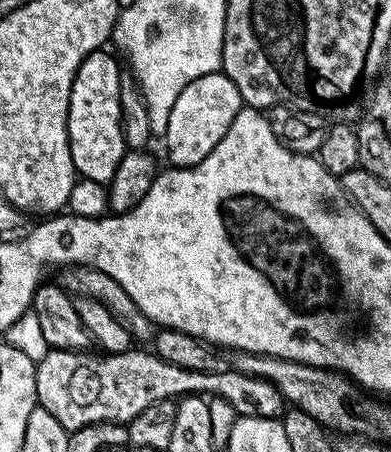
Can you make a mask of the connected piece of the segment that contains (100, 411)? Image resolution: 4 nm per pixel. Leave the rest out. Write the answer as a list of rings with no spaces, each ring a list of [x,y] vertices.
[[[130,348],[112,356],[101,352],[89,354],[85,350],[49,349],[47,356],[35,363],[37,405],[47,408],[66,432],[100,422],[128,424],[143,412],[143,408],[186,395],[222,397],[230,402],[235,414],[243,418],[280,419],[286,409],[287,403],[279,388],[267,380],[247,376],[232,368],[222,368],[213,374],[191,372],[167,364],[167,360],[148,349],[137,349],[141,350]]]

